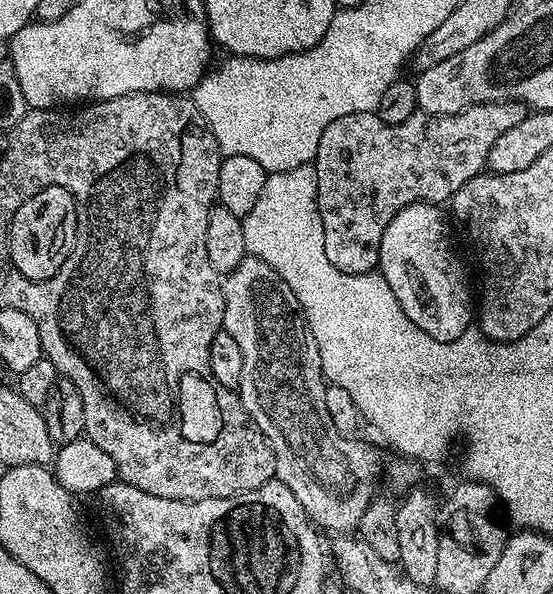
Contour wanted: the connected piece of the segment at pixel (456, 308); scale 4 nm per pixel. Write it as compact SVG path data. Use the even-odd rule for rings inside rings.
M415 201L402 207L390 219L380 244L378 272L390 283L402 311L410 315L426 335L439 341L453 341L474 321L474 293L468 286L468 273L452 246L448 225L439 204Z

